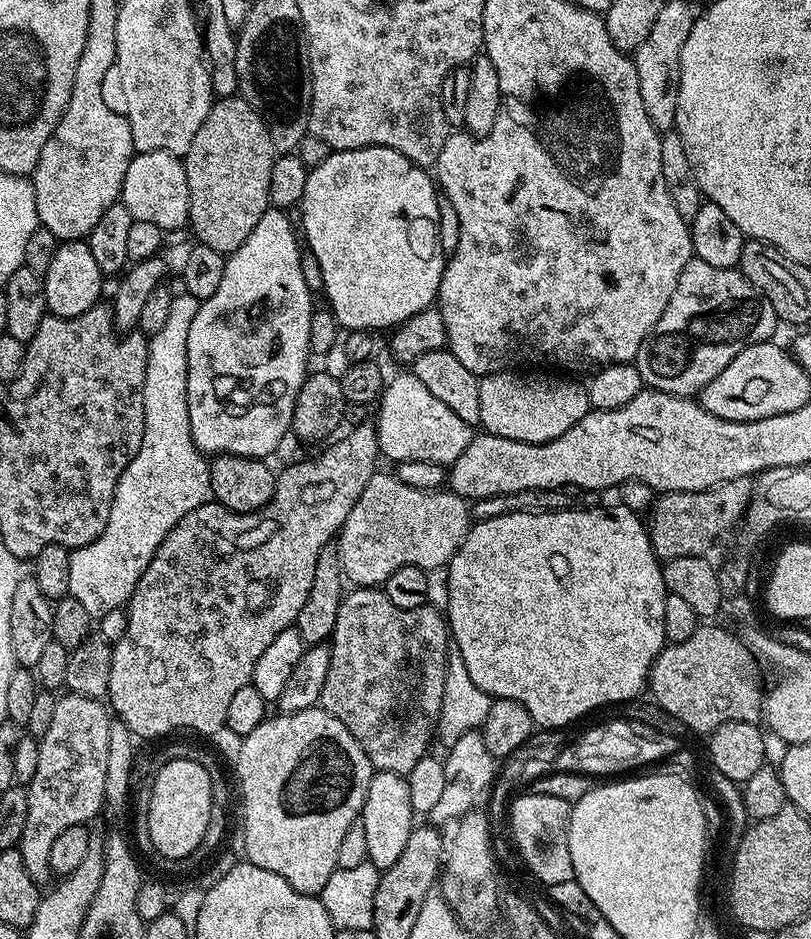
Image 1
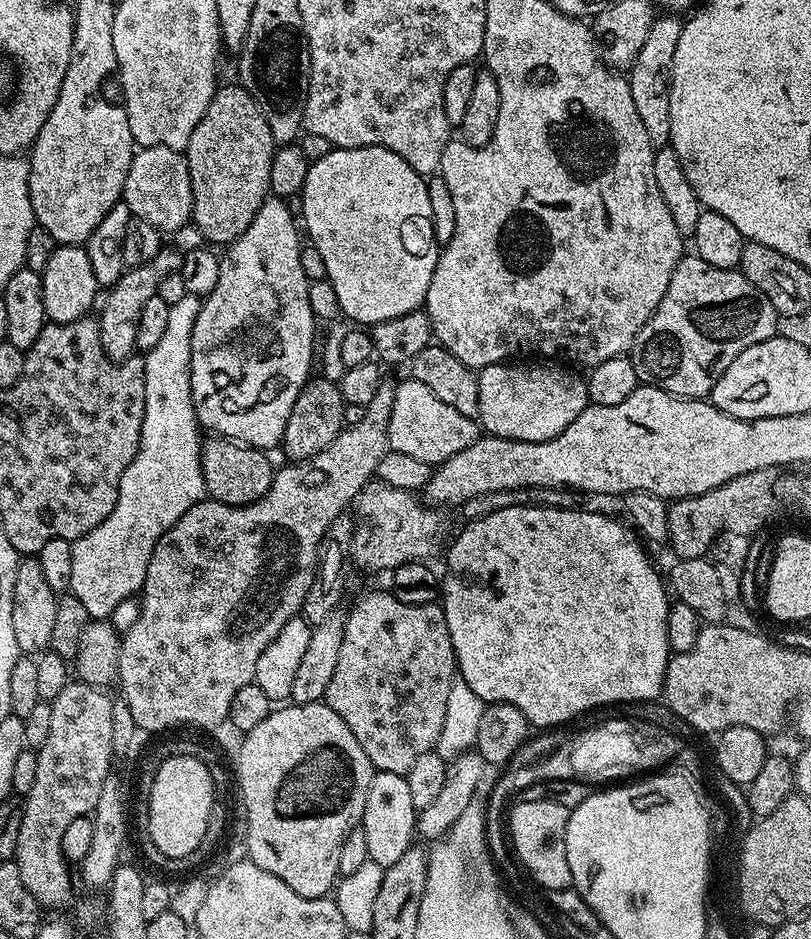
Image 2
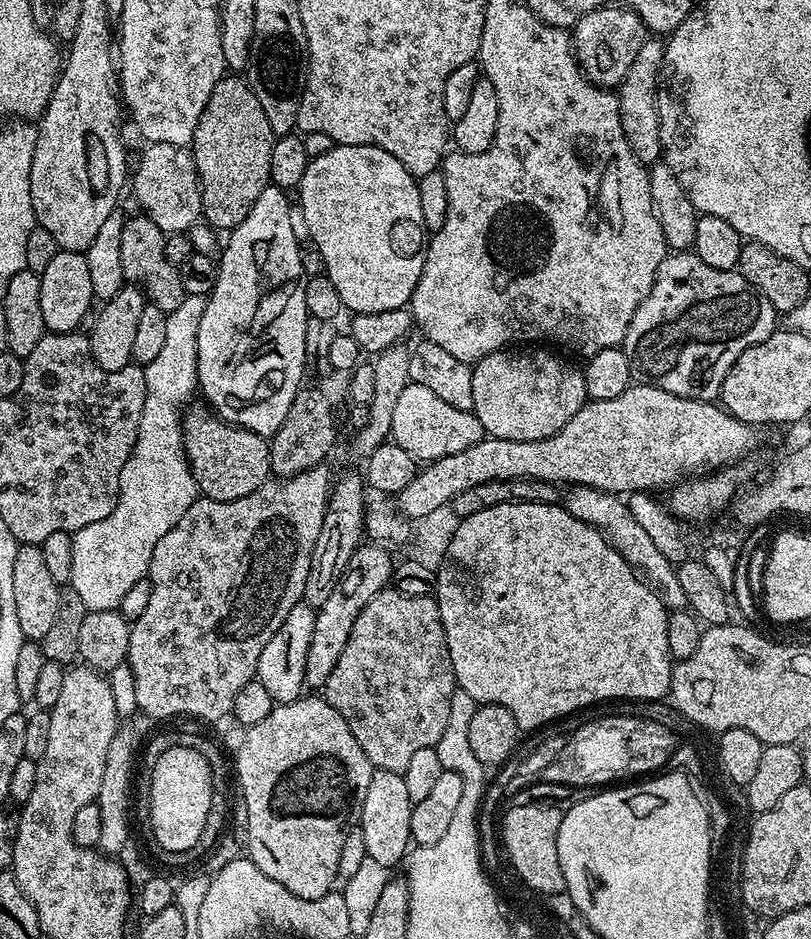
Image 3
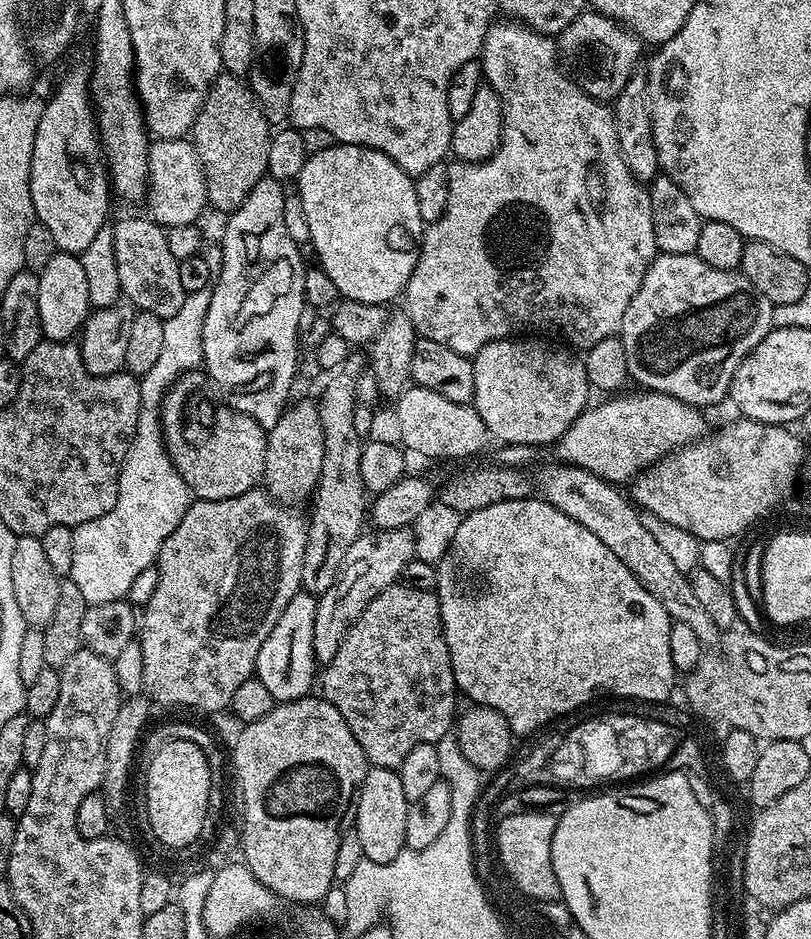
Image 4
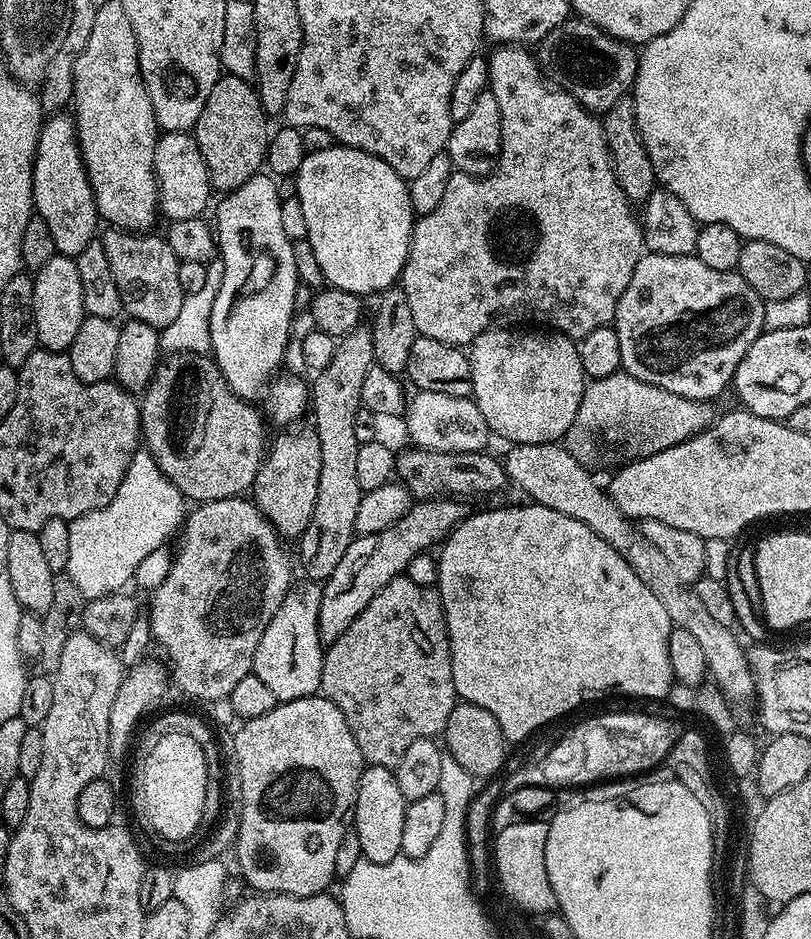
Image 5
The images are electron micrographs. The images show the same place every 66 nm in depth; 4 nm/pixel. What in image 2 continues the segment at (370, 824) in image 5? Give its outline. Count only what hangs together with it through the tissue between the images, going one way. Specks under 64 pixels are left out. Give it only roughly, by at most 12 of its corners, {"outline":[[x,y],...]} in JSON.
{"outline":[[376,772],[362,821],[368,859],[394,866],[413,847],[407,776]]}

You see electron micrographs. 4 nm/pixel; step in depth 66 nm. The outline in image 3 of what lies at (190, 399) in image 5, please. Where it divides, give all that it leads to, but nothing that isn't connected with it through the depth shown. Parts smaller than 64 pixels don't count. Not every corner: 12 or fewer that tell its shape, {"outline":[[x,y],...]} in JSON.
{"outline":[[207,403],[182,416],[199,495],[230,502],[272,472],[269,441]]}

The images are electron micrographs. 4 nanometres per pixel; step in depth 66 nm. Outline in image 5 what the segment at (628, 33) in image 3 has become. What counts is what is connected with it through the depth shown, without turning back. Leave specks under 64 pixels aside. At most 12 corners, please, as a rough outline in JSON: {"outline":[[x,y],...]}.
{"outline":[[588,20],[540,41],[557,89],[603,114],[631,93],[638,52]]}

